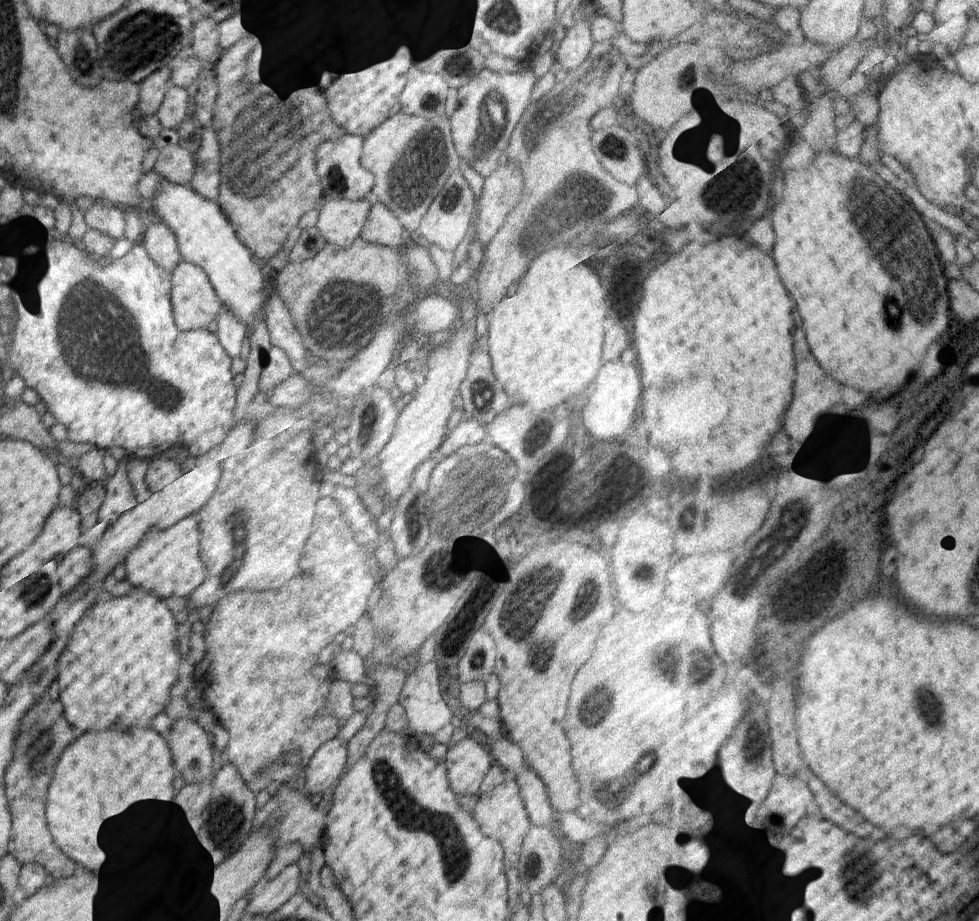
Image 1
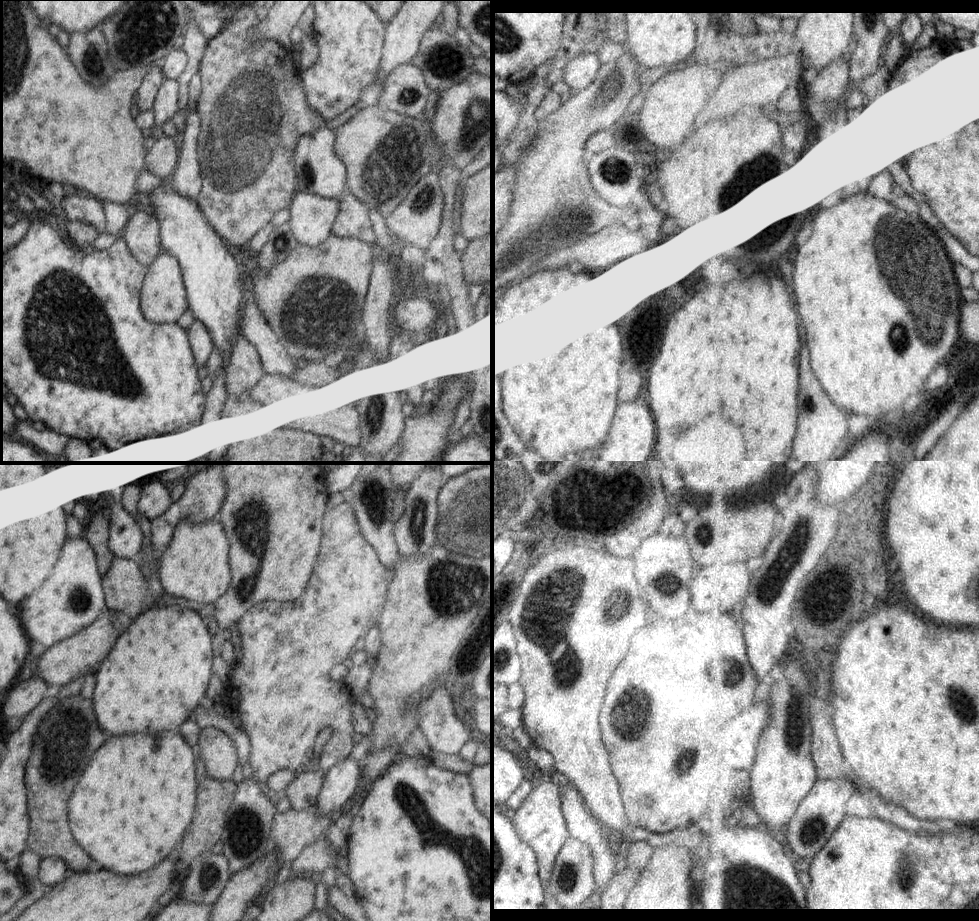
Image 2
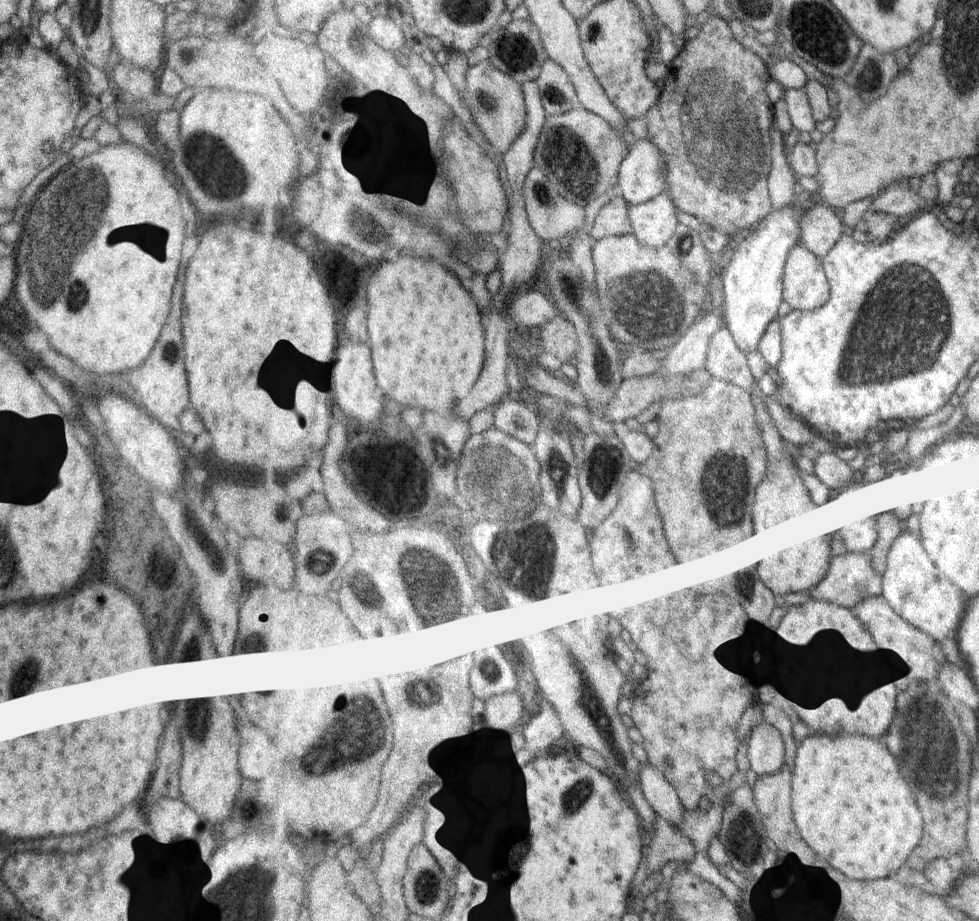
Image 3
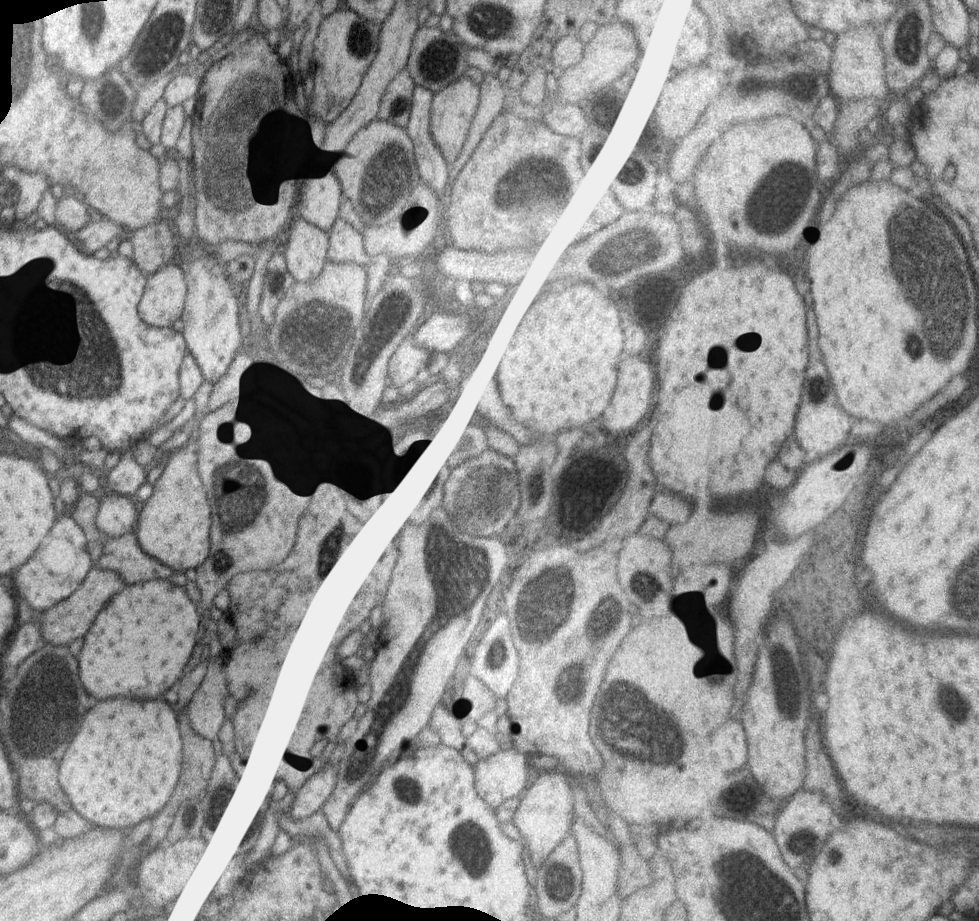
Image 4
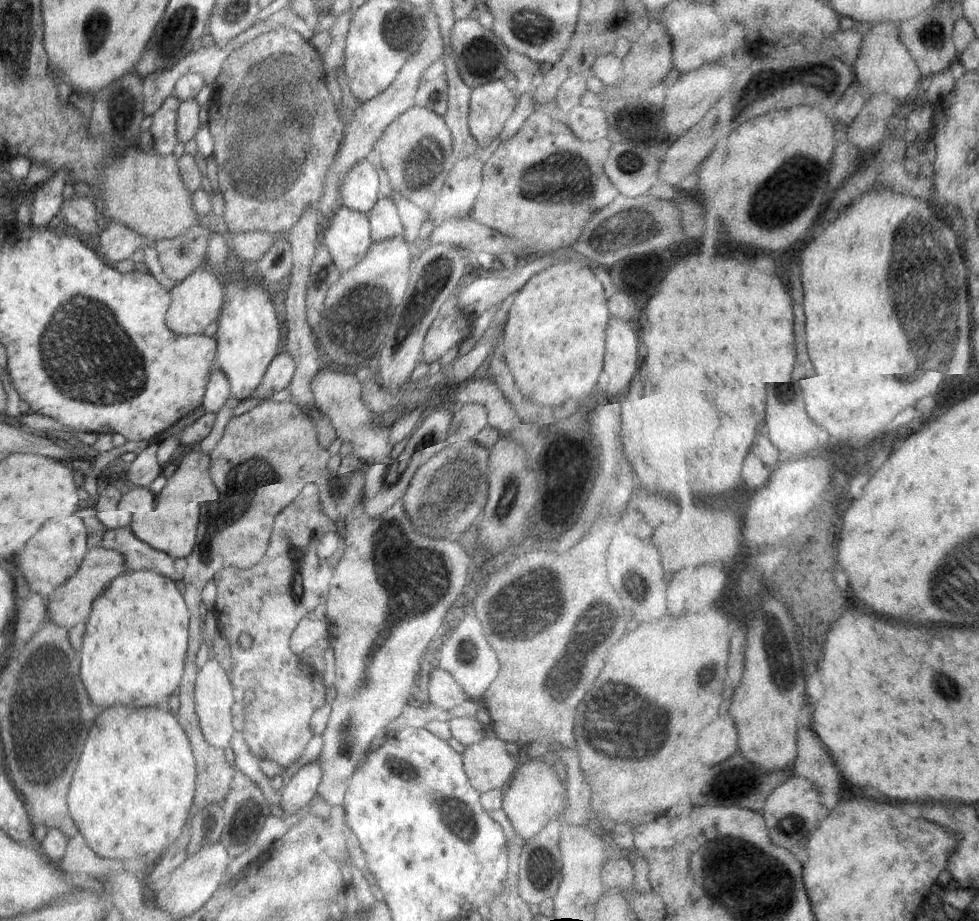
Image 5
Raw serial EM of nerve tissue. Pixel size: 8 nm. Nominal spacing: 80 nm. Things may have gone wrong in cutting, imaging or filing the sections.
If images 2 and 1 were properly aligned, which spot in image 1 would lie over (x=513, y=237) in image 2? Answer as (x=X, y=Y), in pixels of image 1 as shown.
(x=533, y=219)

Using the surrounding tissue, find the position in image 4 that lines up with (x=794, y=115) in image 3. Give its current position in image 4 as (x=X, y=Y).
(x=176, y=131)

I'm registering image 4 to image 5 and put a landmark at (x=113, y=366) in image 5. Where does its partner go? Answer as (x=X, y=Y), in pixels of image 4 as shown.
(x=88, y=352)

